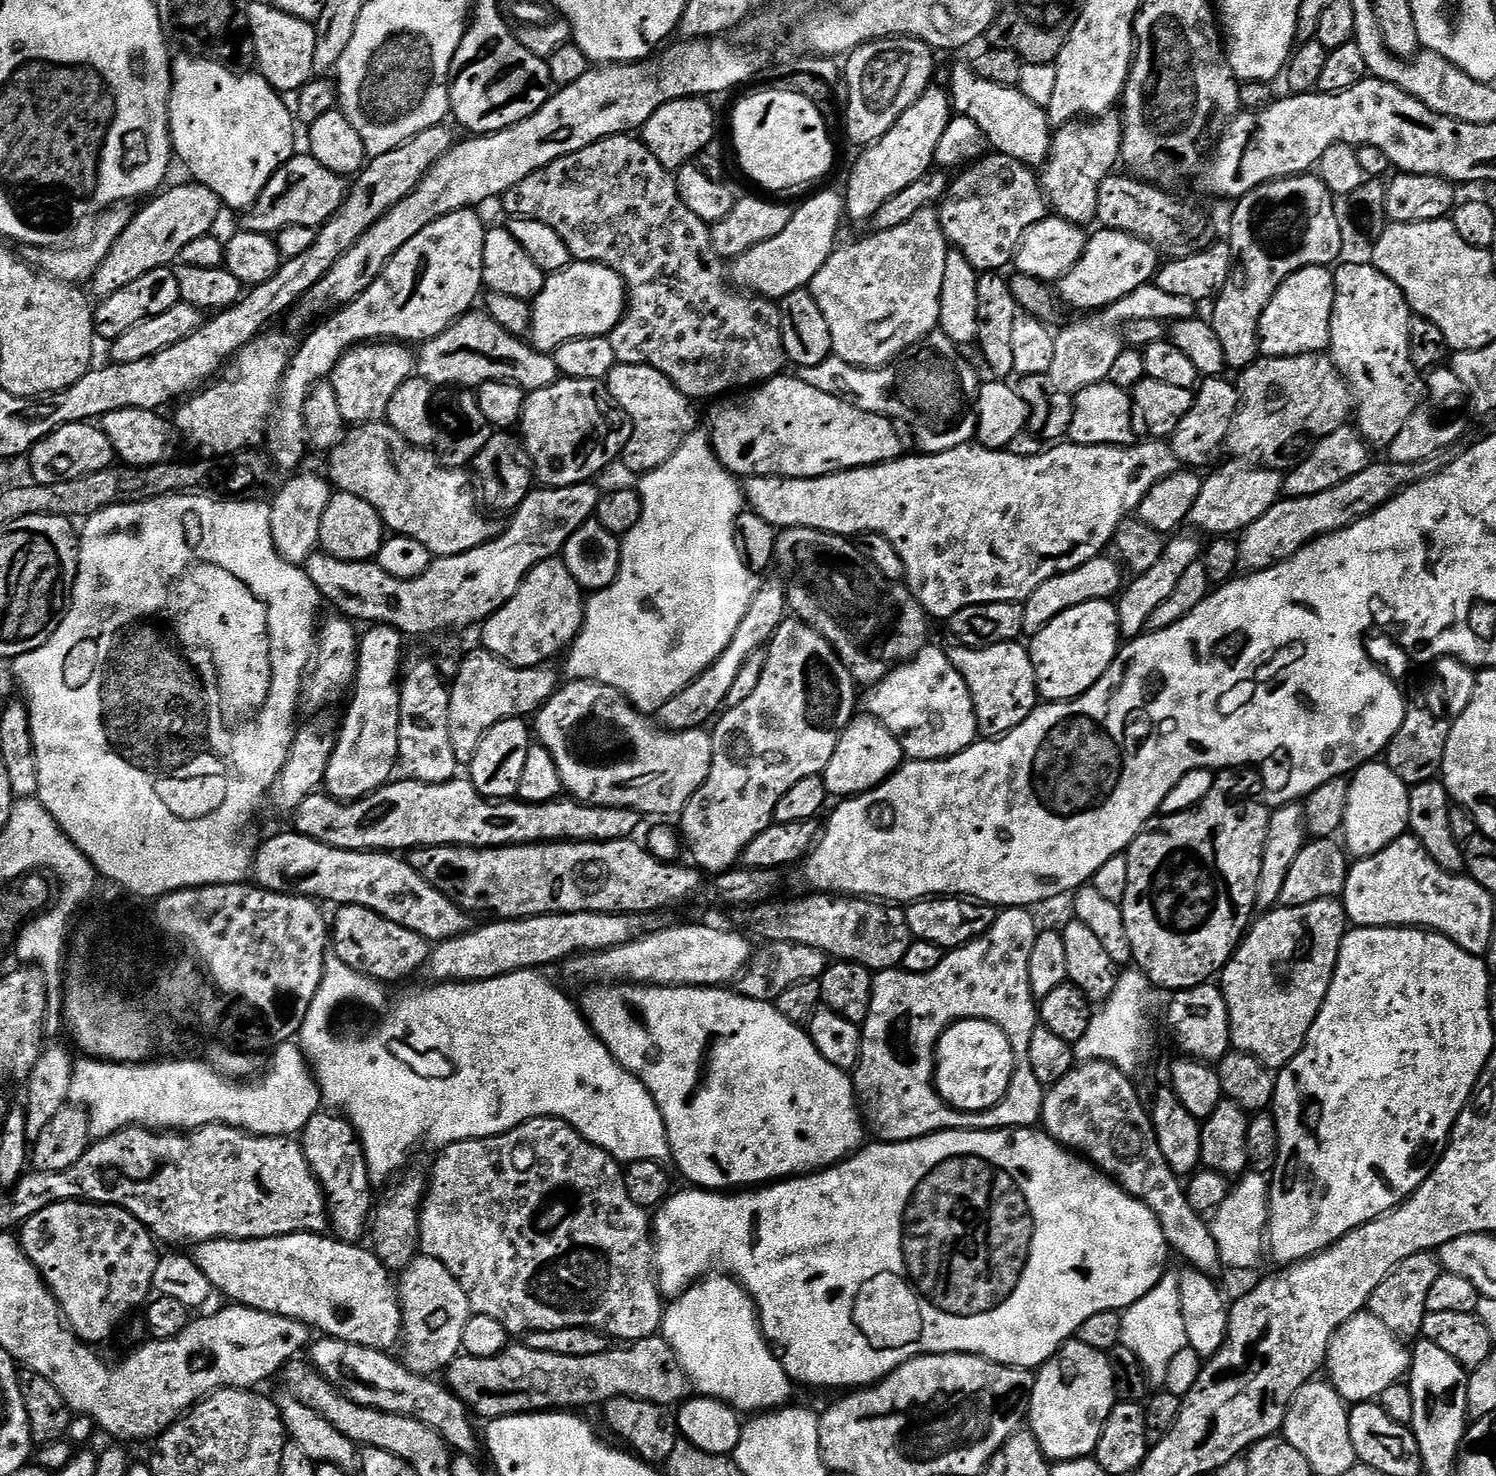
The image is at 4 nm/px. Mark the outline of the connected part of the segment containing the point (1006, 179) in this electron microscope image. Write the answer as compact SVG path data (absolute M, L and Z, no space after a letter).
M988 154L968 170L970 179L980 180L976 184L976 196L949 199L943 205L944 212L939 213L940 223L944 226L949 245L967 257L977 273L996 274L1004 270L1000 268L1007 264L1009 267L1015 261L1022 238L1045 219L1050 204L1041 177L1037 173L1035 176L1032 173L1035 171L1021 160L1003 154Z

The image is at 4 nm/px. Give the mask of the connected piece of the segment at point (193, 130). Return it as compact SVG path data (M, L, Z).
M188 58L192 60L177 59L174 64L172 103L170 105L170 123L173 129L173 147L178 151L178 156L185 160L192 167L191 179L198 184L205 184L210 190L214 190L214 194L218 194L221 203L232 208L244 208L243 210L251 210L260 200L264 188L267 187L271 179L284 164L292 159L296 148L296 128L297 121L294 119L294 112L284 105L285 97L276 89L270 86L270 82L265 76L244 72L239 76L236 72L231 72L227 63L210 60L207 58Z

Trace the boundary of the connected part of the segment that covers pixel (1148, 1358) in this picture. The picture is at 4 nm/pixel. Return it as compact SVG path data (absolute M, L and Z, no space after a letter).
M1171 1278L1161 1280L1153 1292L1126 1309L1122 1344L1140 1359L1143 1371L1151 1379L1153 1376L1160 1382L1167 1381L1170 1364L1174 1358L1178 1358L1182 1349L1189 1347L1186 1318L1180 1301L1180 1284L1177 1281Z

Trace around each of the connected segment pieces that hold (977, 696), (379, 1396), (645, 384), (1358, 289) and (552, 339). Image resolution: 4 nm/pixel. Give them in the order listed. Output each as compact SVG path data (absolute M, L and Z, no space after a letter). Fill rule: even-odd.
M1023 643L999 644L989 648L957 647L955 656L951 657L952 667L964 676L964 681L972 689L972 700L976 703L976 716L980 719L981 729L988 734L1007 734L1015 730L1022 722L1031 718L1037 711L1042 700L1042 693L1038 683L1036 663L1032 660L1031 651L1023 648Z
M320 1338L311 1345L310 1357L314 1363L315 1371L319 1372L321 1376L327 1377L333 1382L341 1382L342 1390L354 1402L358 1402L367 1408L377 1408L380 1412L389 1412L390 1414L398 1414L399 1416L409 1416L423 1424L429 1424L435 1432L439 1433L445 1440L445 1443L452 1449L457 1448L457 1453L470 1456L473 1458L479 1457L480 1440L476 1437L476 1428L472 1425L474 1421L473 1413L470 1411L467 1404L460 1400L452 1393L451 1388L440 1384L439 1379L429 1378L427 1375L419 1372L413 1372L408 1367L407 1363L395 1360L394 1355L387 1351L380 1351L378 1349L368 1349L366 1346L354 1345L350 1342L335 1340L331 1338Z
M617 363L607 378L610 394L622 410L632 420L635 435L640 440L640 456L644 459L644 468L653 470L662 467L685 447L688 435L696 428L697 405L666 374L641 364Z
M1372 263L1339 268L1334 272L1336 314L1332 356L1359 397L1356 418L1363 434L1372 443L1386 448L1399 439L1398 425L1409 420L1424 398L1423 389L1417 386L1422 380L1416 376L1412 340L1414 313L1402 289Z
M573 262L545 279L543 290L532 304L530 340L536 351L552 354L573 340L608 336L620 325L625 312L626 285L617 272L604 264Z

